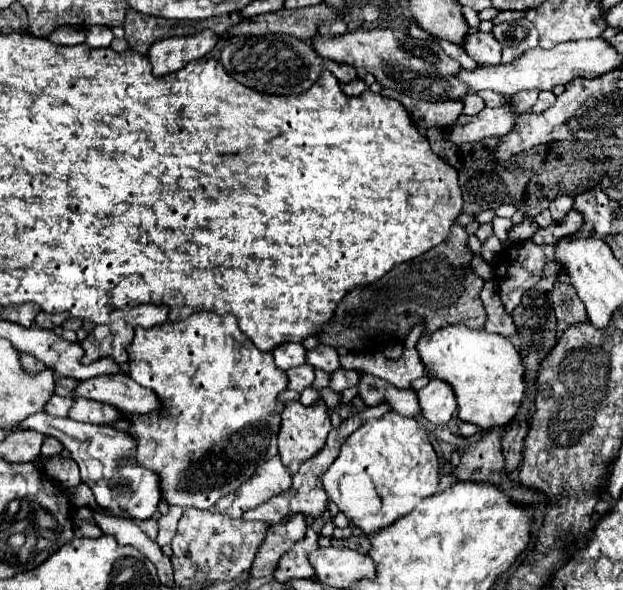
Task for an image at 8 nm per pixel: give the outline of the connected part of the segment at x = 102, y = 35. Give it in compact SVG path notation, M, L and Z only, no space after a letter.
M92 25L86 29L86 45L90 47L108 47L112 43L114 35L108 27L100 27L100 25Z

